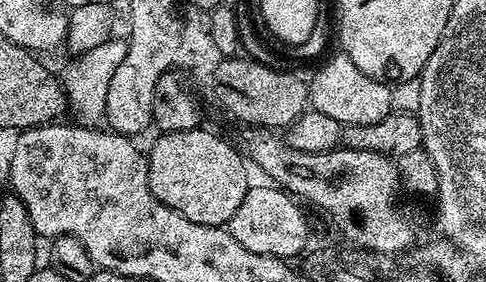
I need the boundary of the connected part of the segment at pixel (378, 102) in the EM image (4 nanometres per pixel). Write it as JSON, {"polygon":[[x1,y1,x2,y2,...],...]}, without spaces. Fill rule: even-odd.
{"polygon":[[336,52,312,78,309,78,309,106,331,116,344,127,351,125,371,125,384,120,391,109,391,86,388,83,365,76,353,60,342,52]]}

